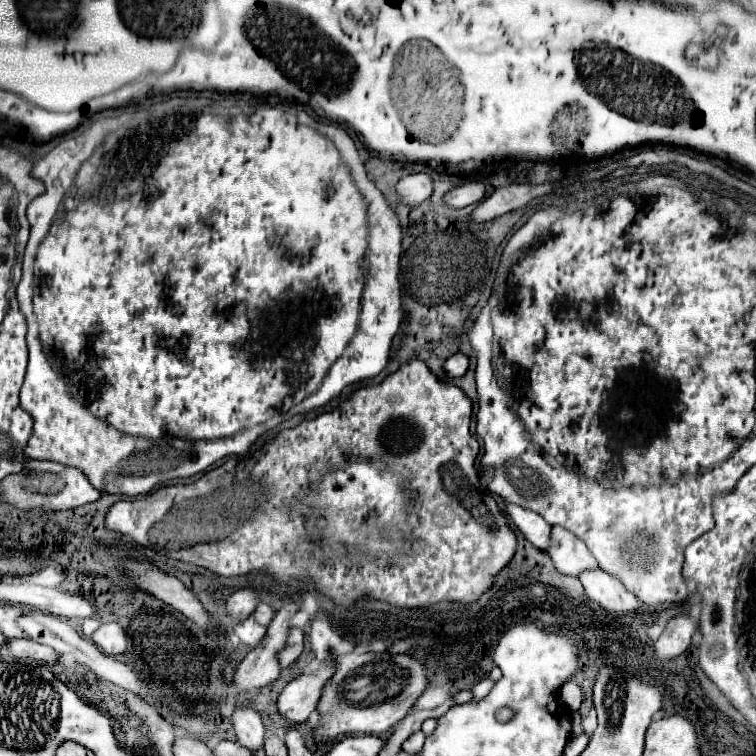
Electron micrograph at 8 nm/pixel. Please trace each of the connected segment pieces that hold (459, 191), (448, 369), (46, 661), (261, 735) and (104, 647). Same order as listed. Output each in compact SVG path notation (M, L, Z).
M469 181L461 187L455 187L451 189L447 195L445 195L445 203L449 207L467 207L471 203L477 203L481 199L485 199L485 191L487 191L487 185L483 181Z
M455 353L443 363L443 371L447 373L447 377L463 377L467 367L469 367L469 359L463 353Z
M9 639L7 647L13 651L17 659L27 659L41 665L53 665L57 661L57 653L51 647L39 645L29 639Z
M237 707L233 711L233 727L237 739L253 749L253 751L263 751L263 741L265 741L265 729L261 723L261 715L253 707Z
M103 623L91 639L107 655L121 655L129 649L129 637L119 623Z

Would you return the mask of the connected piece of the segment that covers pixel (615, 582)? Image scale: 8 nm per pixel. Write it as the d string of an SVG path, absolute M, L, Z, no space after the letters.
M589 569L579 575L587 597L607 611L635 611L639 609L639 599L625 589L621 579L603 571L603 569Z

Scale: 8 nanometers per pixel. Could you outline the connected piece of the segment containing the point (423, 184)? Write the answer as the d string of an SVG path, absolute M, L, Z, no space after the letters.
M413 173L413 175L403 177L397 183L397 191L399 191L399 195L403 197L405 203L417 205L417 203L423 203L425 199L431 197L433 179L427 173Z

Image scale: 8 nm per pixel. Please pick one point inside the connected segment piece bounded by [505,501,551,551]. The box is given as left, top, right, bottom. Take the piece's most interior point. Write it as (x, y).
(536, 530)

